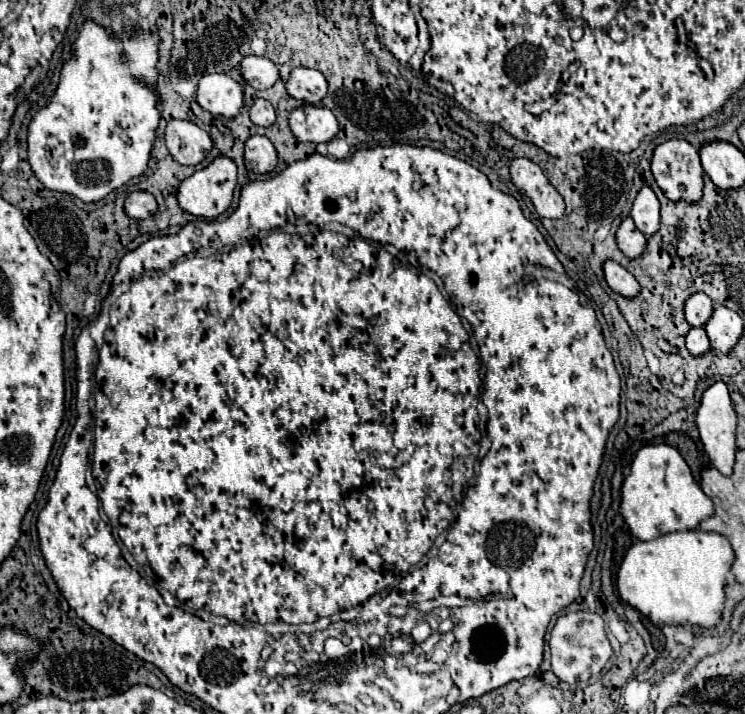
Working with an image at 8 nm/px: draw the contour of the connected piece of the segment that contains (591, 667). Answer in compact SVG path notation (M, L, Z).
M589 610L559 616L551 630L549 646L551 646L551 666L555 676L569 684L585 682L593 674L599 674L613 654L613 648L605 634L603 618L597 612L589 612Z

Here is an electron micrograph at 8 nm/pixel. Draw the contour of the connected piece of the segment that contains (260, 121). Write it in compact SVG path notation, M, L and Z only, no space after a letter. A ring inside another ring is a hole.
M255 100L249 108L249 116L257 126L271 126L275 122L275 110L267 100Z

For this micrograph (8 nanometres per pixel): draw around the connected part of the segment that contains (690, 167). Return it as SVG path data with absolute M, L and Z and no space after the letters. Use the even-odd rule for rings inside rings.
M667 140L659 144L651 160L659 188L671 200L699 202L703 188L703 166L697 148L687 140Z

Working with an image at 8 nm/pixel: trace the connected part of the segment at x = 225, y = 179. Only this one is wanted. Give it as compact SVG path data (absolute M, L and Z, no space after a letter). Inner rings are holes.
M217 156L209 166L197 170L193 176L185 178L179 188L177 188L177 200L179 206L193 214L193 216L201 216L201 218L217 218L219 214L223 214L231 200L233 200L233 190L237 184L237 166L231 158L227 156Z

